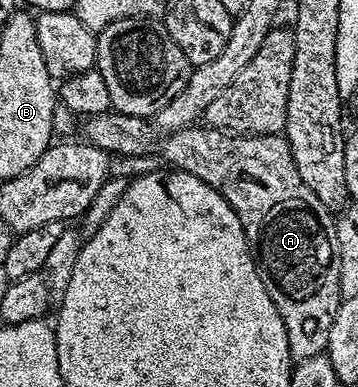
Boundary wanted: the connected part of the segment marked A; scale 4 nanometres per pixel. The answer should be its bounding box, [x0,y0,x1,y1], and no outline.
[161,123,342,362]

